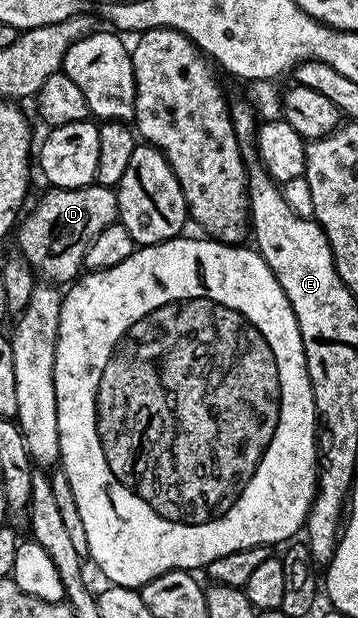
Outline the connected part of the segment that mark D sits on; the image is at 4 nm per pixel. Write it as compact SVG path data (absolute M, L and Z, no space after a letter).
M97 184L81 186L79 190L50 188L47 191L47 194L38 202L38 211L28 215L26 219L23 217L17 223L17 253L25 258L26 263L39 279L50 284L63 284L62 282L70 284L83 273L82 261L84 252L88 252L88 244L92 244L92 240L96 240L96 236L100 232L104 232L104 228L108 228L113 222L118 221L118 195L111 187Z

